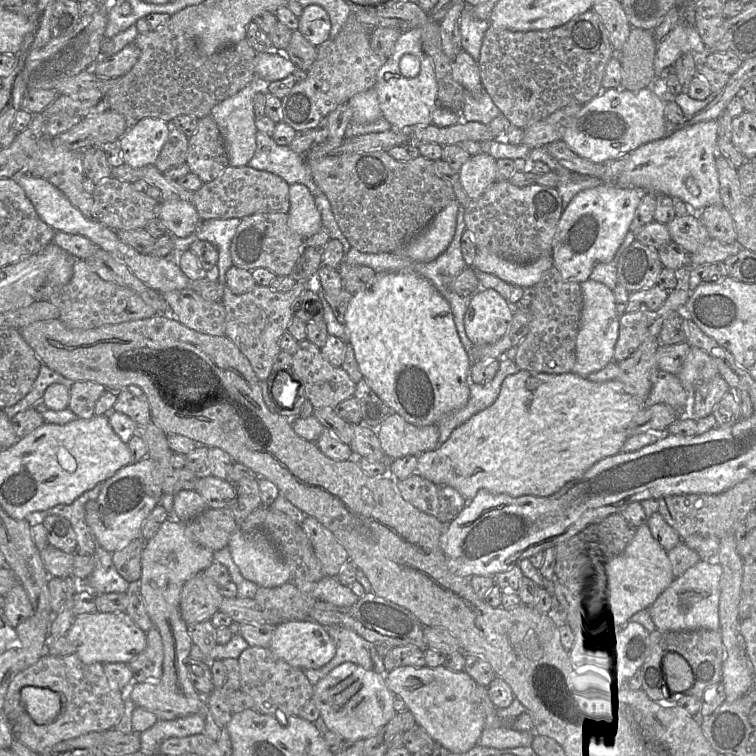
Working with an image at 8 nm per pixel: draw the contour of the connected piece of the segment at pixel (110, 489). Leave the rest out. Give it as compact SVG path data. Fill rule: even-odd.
M147 457L119 469L104 481L96 500L86 503L87 523L99 544L112 553L141 537L142 525L162 495L161 473L155 462Z

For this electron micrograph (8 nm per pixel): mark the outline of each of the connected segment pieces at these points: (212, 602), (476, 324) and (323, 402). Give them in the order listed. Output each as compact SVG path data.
M199 572L182 587L180 613L187 625L210 620L219 610L223 596L214 580Z
M478 289L468 300L465 331L473 345L490 344L509 330L514 307L496 290Z
M309 340L299 342L297 351L293 354L291 365L293 381L295 379L303 387L306 398L314 408L331 407L354 395L356 383L342 367L335 367L321 354L321 350Z

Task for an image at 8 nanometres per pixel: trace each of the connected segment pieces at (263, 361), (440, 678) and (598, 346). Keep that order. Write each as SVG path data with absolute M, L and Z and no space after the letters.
M308 279L296 281L295 286L287 292L273 291L268 286L260 286L257 284L243 294L234 294L228 287L224 288L221 302L226 311L225 336L234 342L240 351L248 358L260 381L266 380L272 373L274 360L281 351L279 346L280 339L286 332L293 318L292 304L296 298L307 289L307 281Z
M401 666L385 674L387 687L400 697L418 726L453 754L475 747L485 728L487 688L477 684L464 671L455 672L444 666L430 668Z
M588 279L580 284L583 306L576 339L576 364L572 370L587 378L614 361L614 348L619 336L619 314L617 313L614 292L606 285Z

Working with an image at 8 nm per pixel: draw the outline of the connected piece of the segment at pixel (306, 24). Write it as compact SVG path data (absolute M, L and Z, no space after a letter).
M319 5L303 8L299 17L300 33L313 46L318 47L330 37L331 22L328 13Z

